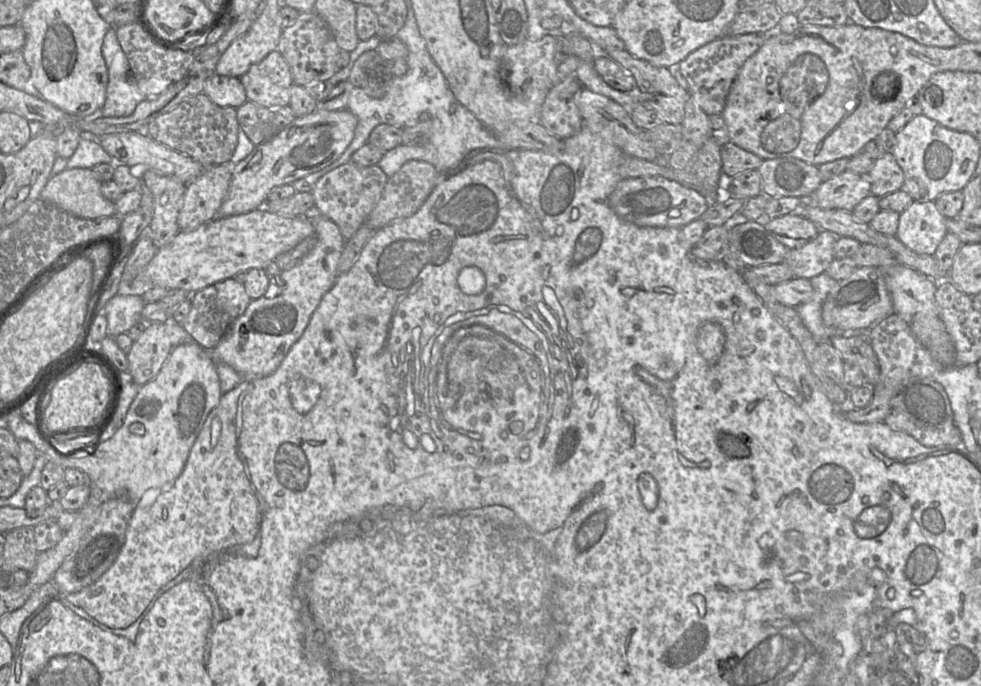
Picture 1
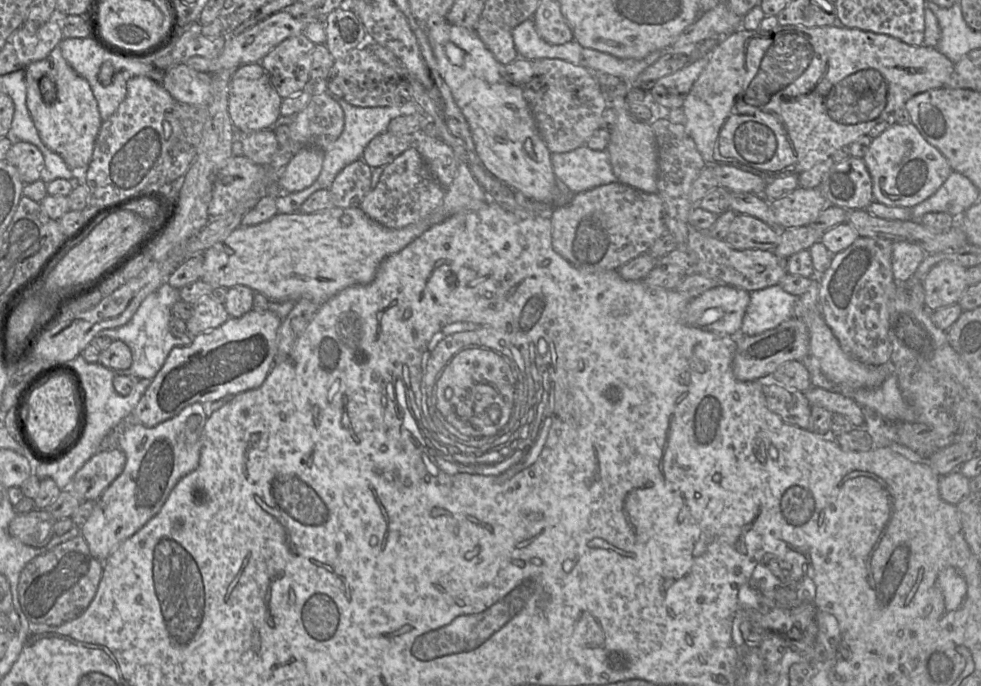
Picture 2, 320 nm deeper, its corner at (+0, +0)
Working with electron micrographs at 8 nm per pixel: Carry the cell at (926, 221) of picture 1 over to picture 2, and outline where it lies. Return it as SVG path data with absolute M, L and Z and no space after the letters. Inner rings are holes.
M906 241L893 242L891 266L894 279L898 283L905 283L925 256L925 251L918 245Z

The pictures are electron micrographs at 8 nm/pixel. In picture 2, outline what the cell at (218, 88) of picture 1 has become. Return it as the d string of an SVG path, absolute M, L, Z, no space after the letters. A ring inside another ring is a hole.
M178 64L165 71L163 88L176 102L191 106L211 103L211 75Z

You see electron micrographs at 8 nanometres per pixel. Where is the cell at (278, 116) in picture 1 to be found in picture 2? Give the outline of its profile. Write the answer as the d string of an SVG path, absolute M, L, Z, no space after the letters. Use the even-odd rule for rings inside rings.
M272 129L238 133L237 138L243 145L243 155L259 166L267 166L279 148Z

